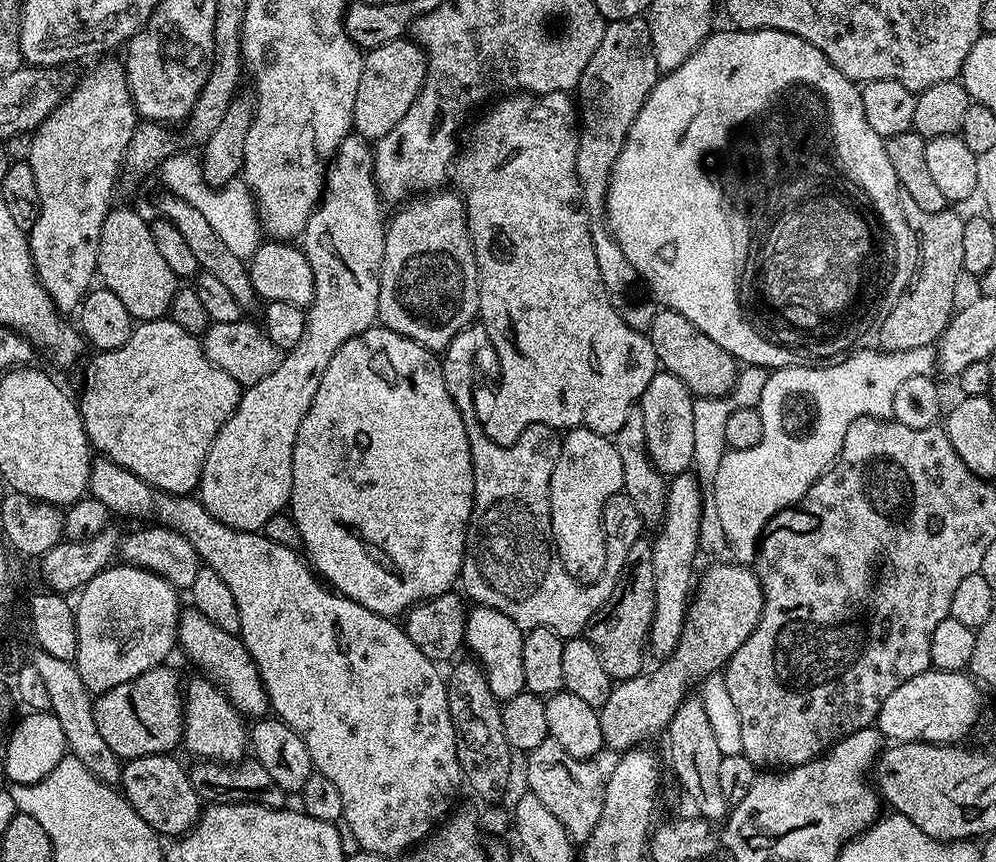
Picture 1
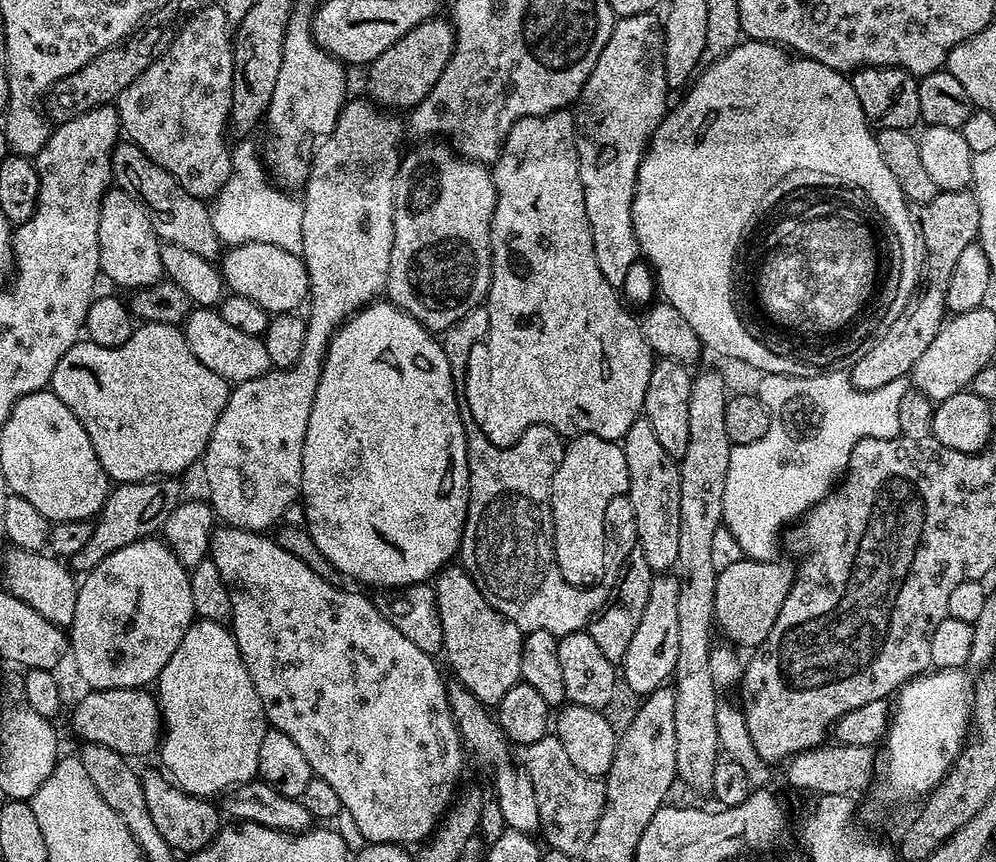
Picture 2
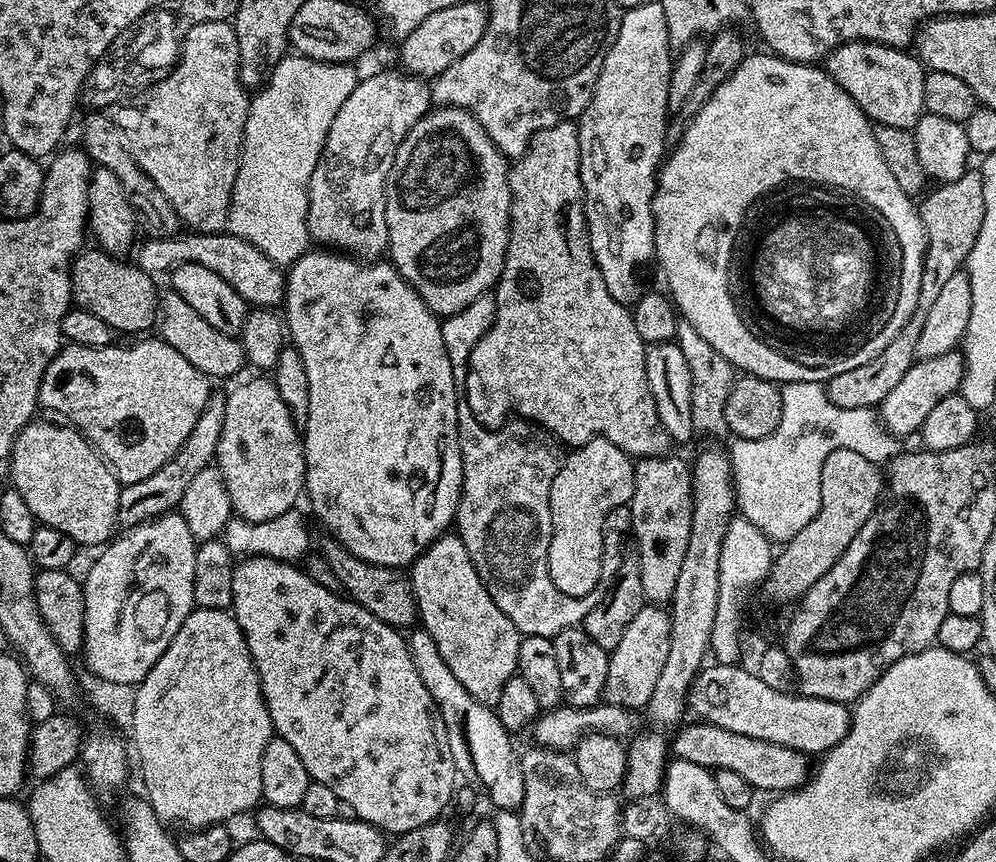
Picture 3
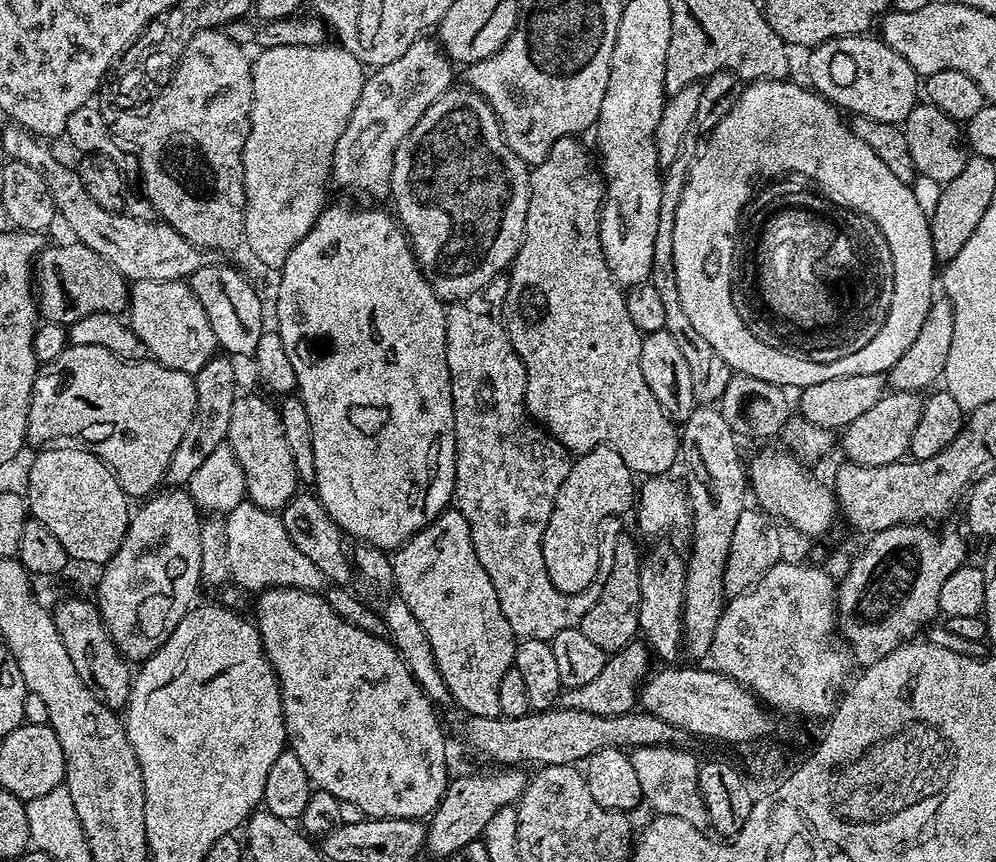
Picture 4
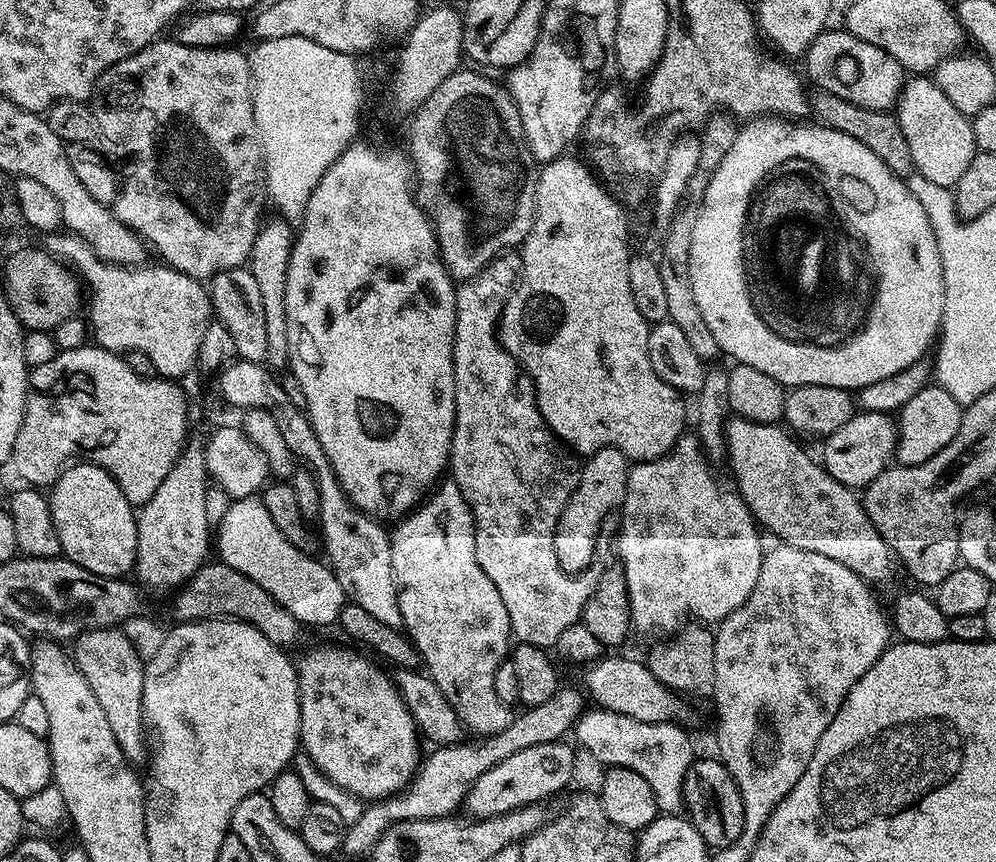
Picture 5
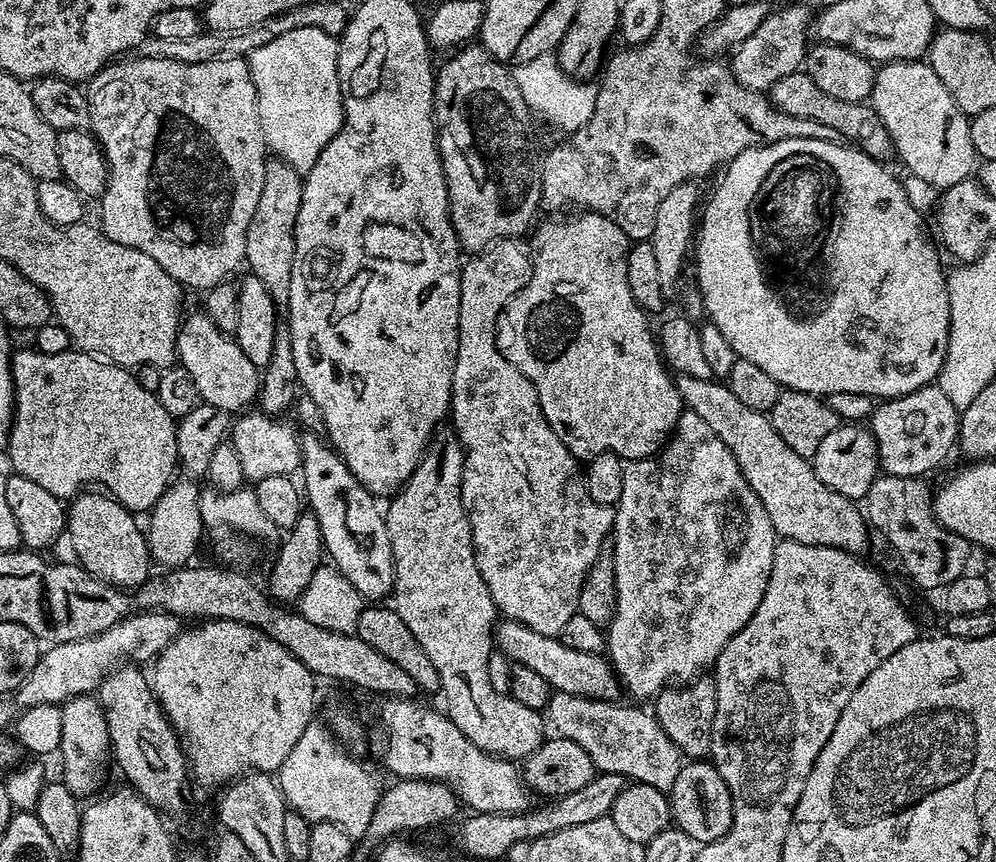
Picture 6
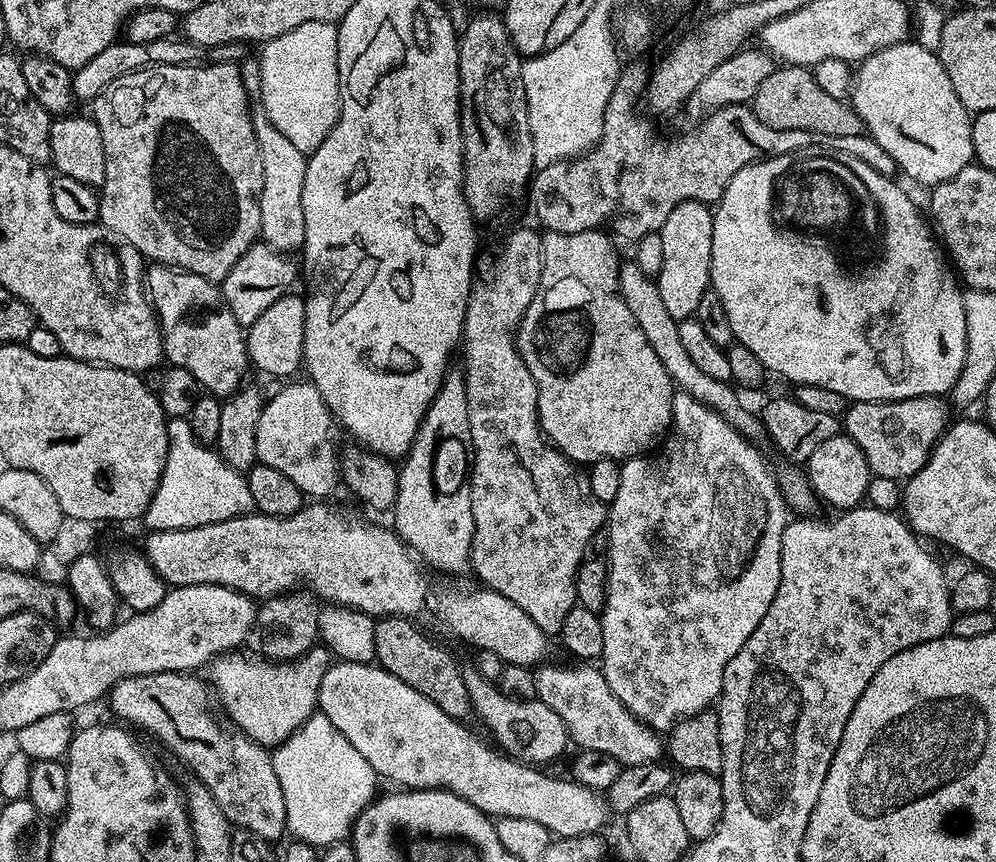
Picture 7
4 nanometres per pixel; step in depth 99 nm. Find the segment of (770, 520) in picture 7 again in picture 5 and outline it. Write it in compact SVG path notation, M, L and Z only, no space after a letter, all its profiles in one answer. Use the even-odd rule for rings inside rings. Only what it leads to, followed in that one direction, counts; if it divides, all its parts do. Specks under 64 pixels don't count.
M684 434L669 455L661 460L637 463L629 471L618 560L626 574L633 629L664 632L667 628L675 629L689 617L708 626L715 625L738 610L758 582L766 555L766 548L760 545L761 529L740 493L712 477L709 461L700 460L701 448L695 435Z

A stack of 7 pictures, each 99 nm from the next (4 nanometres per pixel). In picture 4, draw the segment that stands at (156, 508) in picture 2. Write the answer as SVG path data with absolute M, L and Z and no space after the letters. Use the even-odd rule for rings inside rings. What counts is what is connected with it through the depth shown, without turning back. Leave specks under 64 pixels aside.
M216 354L194 374L196 381L196 405L194 418L190 426L186 426L186 434L182 434L182 442L178 442L178 450L170 458L170 466L166 477L167 483L172 486L186 486L190 478L202 467L202 462L218 450L220 444L228 439L230 417L234 415L234 402L238 395L236 389L236 368L227 355Z

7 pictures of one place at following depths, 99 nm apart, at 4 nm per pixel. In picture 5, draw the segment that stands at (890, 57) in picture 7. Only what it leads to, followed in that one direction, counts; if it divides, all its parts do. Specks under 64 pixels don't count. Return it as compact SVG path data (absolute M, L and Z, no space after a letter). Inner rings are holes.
M932 78L909 79L900 94L894 115L902 126L902 134L906 134L916 172L940 188L951 189L955 186L978 151L971 119L954 110L950 100L938 90Z

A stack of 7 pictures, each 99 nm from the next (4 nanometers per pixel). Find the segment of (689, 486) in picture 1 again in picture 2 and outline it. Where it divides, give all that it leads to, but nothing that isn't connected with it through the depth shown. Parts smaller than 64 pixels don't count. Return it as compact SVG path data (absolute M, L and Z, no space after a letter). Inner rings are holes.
M660 574L652 581L649 601L642 619L630 642L629 649L620 661L622 680L629 688L645 696L661 687L675 673L678 662L678 590L680 581L675 575Z

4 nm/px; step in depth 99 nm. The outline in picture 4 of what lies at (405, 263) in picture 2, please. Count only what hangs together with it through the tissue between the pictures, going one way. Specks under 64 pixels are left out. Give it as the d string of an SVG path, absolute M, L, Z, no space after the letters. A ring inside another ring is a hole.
M467 86L449 88L428 107L426 114L422 114L422 118L418 118L414 130L410 130L410 134L406 134L406 138L400 143L394 154L394 166L390 178L390 197L392 196L392 204L396 207L394 216L400 227L403 228L405 236L408 237L408 243L412 246L412 253L416 255L416 265L420 267L420 273L441 300L445 302L465 300L467 296L474 294L474 290L482 290L482 286L486 286L486 282L501 275L511 265L522 246L522 238L526 230L529 179L529 165L524 164L522 158L518 158L518 154L514 154L514 150L510 150L492 107Z

